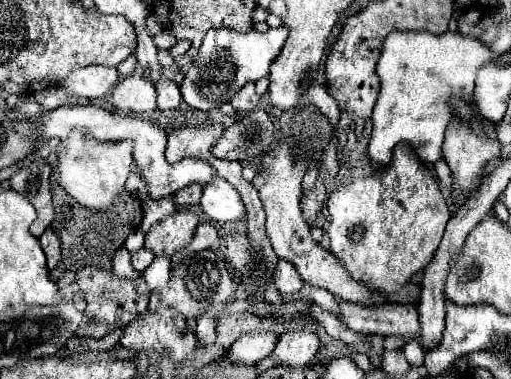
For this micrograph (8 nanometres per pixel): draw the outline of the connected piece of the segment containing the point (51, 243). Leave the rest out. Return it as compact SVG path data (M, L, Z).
M47 229L41 237L39 237L39 241L41 241L41 247L43 247L43 251L45 251L45 255L47 255L47 267L49 269L53 269L55 265L57 265L57 261L61 259L61 249L59 249L59 237L53 233L53 229Z

